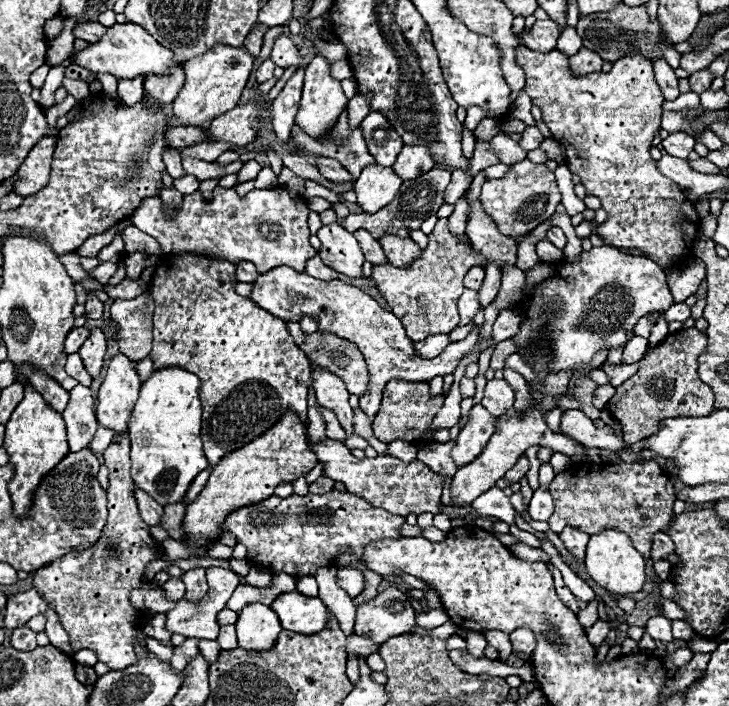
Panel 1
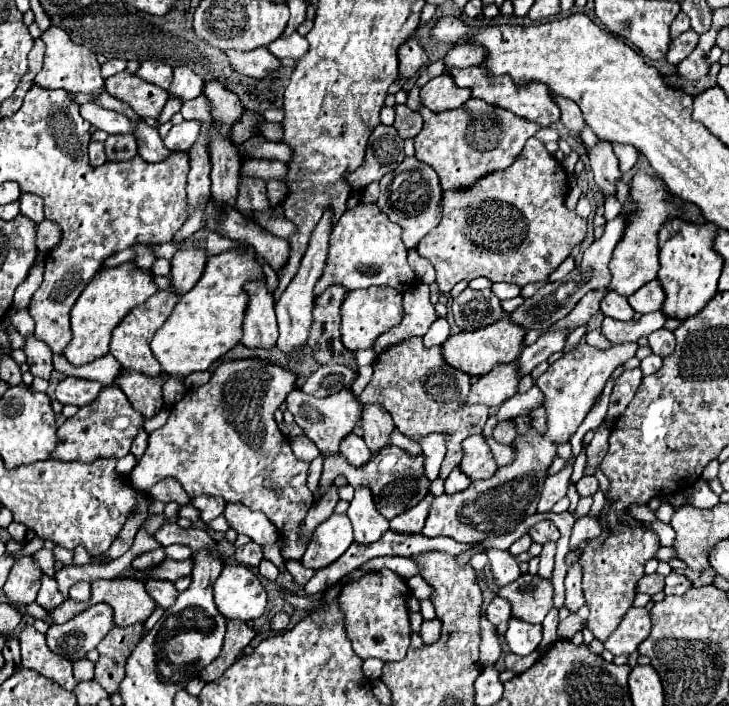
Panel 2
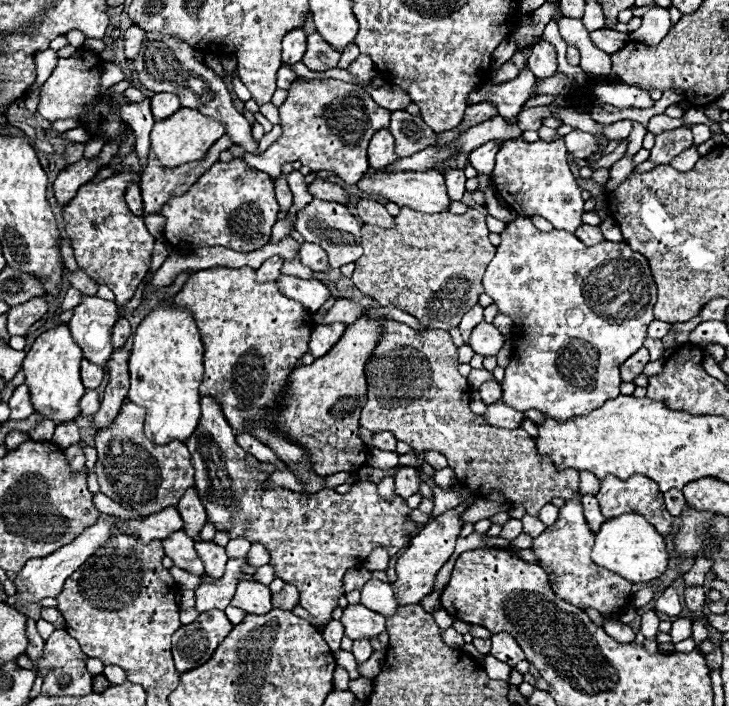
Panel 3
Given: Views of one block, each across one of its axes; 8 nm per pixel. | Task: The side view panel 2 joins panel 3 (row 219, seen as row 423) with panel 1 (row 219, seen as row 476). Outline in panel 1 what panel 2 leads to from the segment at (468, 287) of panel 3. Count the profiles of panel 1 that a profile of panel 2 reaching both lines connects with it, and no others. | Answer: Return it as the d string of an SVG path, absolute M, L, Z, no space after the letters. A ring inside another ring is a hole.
M446 218L436 222L434 232L428 236L428 248L422 250L422 256L408 268L396 268L392 264L374 266L372 278L378 284L380 294L392 306L392 312L402 320L402 326L410 340L422 340L430 334L446 334L458 328L458 310L456 302L462 296L462 278L476 266L484 264L484 258L474 252L468 244L458 242L446 228Z

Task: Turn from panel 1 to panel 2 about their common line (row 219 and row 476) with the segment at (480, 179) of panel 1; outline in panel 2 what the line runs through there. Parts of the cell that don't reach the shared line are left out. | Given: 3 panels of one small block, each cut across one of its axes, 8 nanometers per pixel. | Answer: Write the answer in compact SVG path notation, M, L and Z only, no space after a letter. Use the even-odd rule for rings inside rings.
M474 434L474 436L466 438L466 442L462 442L460 470L472 480L490 478L498 470L494 458L492 458L492 452L482 436Z

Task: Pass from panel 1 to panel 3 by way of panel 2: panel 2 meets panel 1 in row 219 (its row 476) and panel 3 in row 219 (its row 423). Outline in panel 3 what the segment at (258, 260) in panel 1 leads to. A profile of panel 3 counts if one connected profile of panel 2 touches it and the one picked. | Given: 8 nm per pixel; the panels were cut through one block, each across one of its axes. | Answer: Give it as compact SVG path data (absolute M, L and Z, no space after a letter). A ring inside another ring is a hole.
M244 160L216 162L184 196L170 198L162 208L166 216L164 236L172 246L196 250L202 246L226 246L238 252L262 248L270 240L280 206L274 198L274 184L268 174L254 170Z

